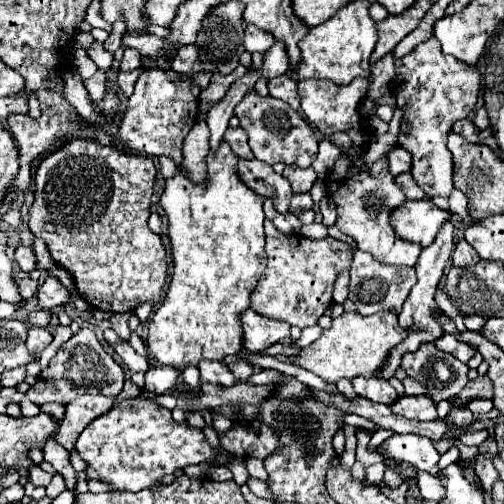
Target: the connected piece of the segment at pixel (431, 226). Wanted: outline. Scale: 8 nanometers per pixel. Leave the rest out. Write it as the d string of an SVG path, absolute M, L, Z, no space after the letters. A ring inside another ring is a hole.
M406 199L390 213L390 225L396 235L404 241L418 243L422 249L434 241L446 219L450 219L450 213L438 209L430 199Z

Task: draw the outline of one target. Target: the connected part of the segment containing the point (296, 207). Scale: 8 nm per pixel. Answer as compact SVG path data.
M296 193L292 197L292 203L290 203L290 211L292 213L298 213L298 211L306 211L306 209L312 209L312 197L310 193Z

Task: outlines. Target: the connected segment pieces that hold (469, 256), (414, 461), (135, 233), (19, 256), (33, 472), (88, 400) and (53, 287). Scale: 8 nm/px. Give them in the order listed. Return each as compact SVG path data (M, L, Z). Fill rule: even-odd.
M466 239L458 241L458 245L454 249L454 255L452 255L452 263L456 267L468 267L468 265L474 265L478 261L480 261L480 257L474 251L474 247L470 247L470 243Z
M394 433L390 439L386 439L378 449L386 459L394 461L406 461L422 471L428 471L430 475L440 475L440 469L436 467L440 453L434 447L434 441L422 435L398 435Z
M74 139L62 149L48 155L36 169L36 195L30 209L30 231L42 237L54 257L76 281L78 295L92 307L108 313L134 311L142 303L156 305L168 277L166 247L160 235L148 229L150 197L156 179L156 165L150 157L124 153L116 147L100 145L92 139ZM44 223L52 223L54 233L44 231Z
M18 247L14 259L16 259L18 267L22 271L26 271L26 273L30 273L30 271L36 269L36 255L34 255L34 251L30 247Z
M36 465L36 467L32 467L32 469L30 469L28 479L30 479L36 487L46 487L46 485L52 481L52 475L50 475L50 473L46 473L46 471L42 471L42 469Z
M84 393L76 397L74 401L66 403L66 415L60 425L60 433L54 435L54 439L58 439L58 443L62 443L62 447L70 451L78 435L84 431L84 427L98 415L110 411L114 403L116 403L116 397L106 397L100 393L98 395Z
M48 277L40 289L38 289L38 303L40 303L40 309L56 309L56 307L62 307L66 305L70 299L68 299L68 289L56 279L56 277Z

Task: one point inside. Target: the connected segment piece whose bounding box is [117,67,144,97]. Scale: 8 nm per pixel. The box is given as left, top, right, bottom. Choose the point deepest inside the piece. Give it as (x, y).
(125, 81)

